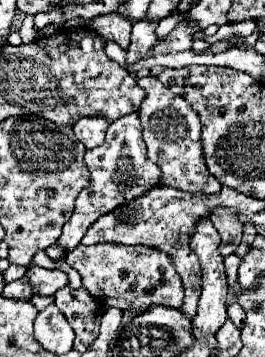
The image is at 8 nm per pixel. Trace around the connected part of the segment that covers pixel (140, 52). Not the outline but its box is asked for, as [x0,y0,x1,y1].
[126,21,158,77]

